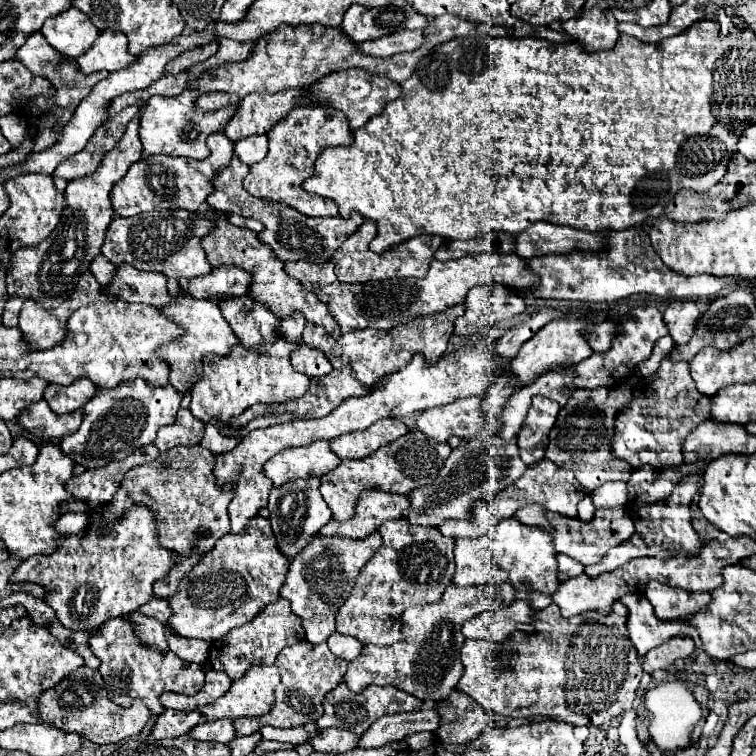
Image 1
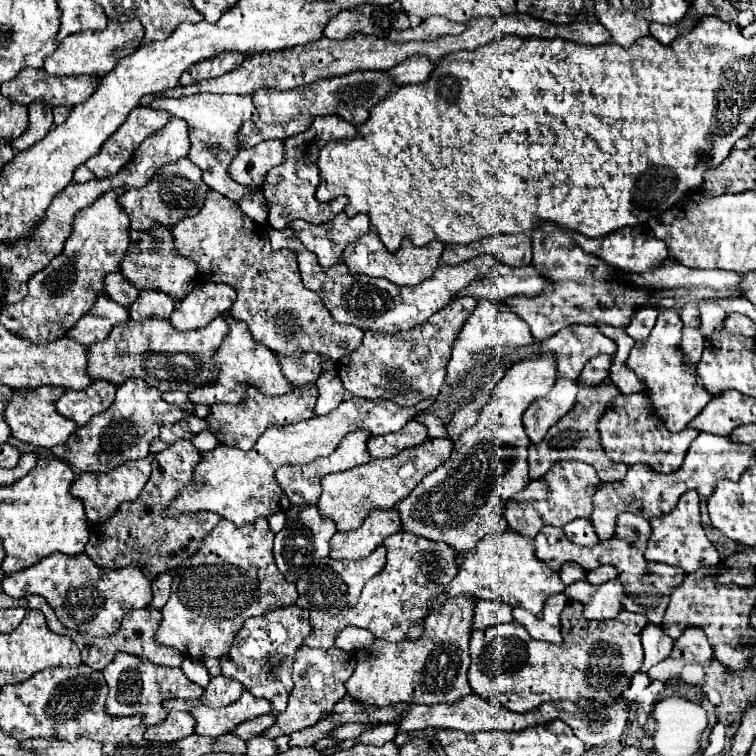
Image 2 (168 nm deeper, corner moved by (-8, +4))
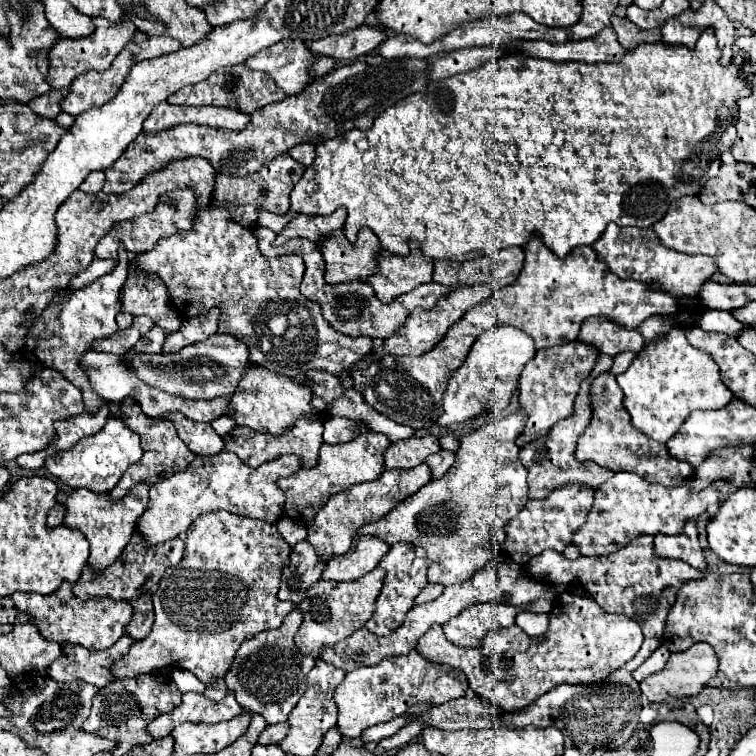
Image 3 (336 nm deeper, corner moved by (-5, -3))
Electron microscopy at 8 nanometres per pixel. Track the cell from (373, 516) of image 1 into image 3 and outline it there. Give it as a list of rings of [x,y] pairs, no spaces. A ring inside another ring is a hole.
[[[359,538],[359,546],[355,552],[333,558],[325,570],[323,580],[327,582],[353,582],[371,572],[381,558],[389,552],[389,546],[385,542],[379,542],[377,538]]]

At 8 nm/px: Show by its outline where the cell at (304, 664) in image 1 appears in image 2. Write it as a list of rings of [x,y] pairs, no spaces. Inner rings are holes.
[[[302,645],[294,657],[294,689],[290,693],[288,707],[282,715],[276,715],[274,727],[268,727],[264,731],[264,735],[270,739],[276,739],[286,733],[290,735],[290,733],[310,727],[310,725],[318,723],[322,717],[326,717],[332,711],[334,703],[346,695],[344,681],[352,675],[354,667],[356,667],[356,657],[352,653],[338,651],[336,647],[310,649],[310,647]]]

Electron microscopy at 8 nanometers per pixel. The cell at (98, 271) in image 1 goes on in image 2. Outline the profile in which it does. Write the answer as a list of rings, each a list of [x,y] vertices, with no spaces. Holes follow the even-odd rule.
[[[122,271],[106,273],[104,275],[104,289],[114,301],[122,303],[124,307],[134,303],[134,299],[138,297],[138,289],[122,275]]]

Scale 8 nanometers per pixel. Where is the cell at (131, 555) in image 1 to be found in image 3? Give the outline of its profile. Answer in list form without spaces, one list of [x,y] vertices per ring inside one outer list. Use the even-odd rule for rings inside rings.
[[[63,586],[55,594],[49,594],[47,598],[43,598],[41,594],[27,594],[27,592],[13,594],[11,598],[15,602],[15,610],[29,614],[31,624],[37,626],[39,634],[45,640],[57,642],[59,646],[77,644],[87,650],[107,650],[123,636],[123,626],[127,626],[127,622],[131,620],[129,602],[115,602],[109,598],[99,600],[91,598],[91,602],[79,602],[71,586]]]

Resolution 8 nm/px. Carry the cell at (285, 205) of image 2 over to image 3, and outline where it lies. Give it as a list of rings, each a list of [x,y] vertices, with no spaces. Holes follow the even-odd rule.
[[[337,208],[329,216],[303,216],[301,214],[283,228],[283,232],[275,240],[275,246],[281,246],[291,238],[307,238],[311,242],[319,242],[319,238],[329,238],[335,230],[343,230],[345,218],[347,218],[345,208]]]

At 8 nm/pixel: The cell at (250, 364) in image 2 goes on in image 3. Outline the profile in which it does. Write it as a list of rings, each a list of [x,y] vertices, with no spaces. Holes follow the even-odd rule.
[[[251,364],[247,368],[247,378],[243,378],[243,382],[239,384],[239,390],[235,392],[235,396],[231,400],[229,416],[239,426],[247,426],[257,432],[281,436],[285,430],[293,428],[301,416],[321,418],[321,414],[311,406],[311,398],[313,398],[313,392],[307,390],[307,386],[299,386],[297,382],[293,382],[287,376],[271,374],[271,372],[263,370],[263,366]]]

